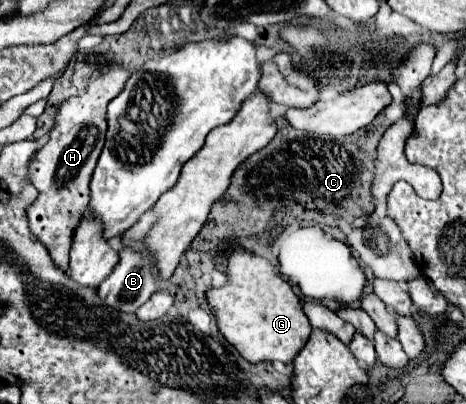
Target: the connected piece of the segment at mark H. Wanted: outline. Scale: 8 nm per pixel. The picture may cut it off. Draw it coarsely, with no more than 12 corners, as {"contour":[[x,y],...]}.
{"contour":[[126,70],[64,100],[28,176],[30,230],[68,270],[106,106]]}

